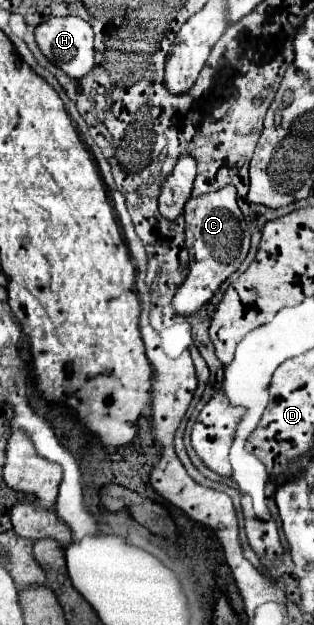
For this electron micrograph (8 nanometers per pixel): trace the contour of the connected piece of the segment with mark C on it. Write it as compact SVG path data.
M227 185L219 191L193 197L185 205L185 247L189 251L189 275L173 297L173 307L181 315L193 315L201 305L205 305L221 283L239 269L241 261L249 253L249 231L241 209L237 207L237 191Z

